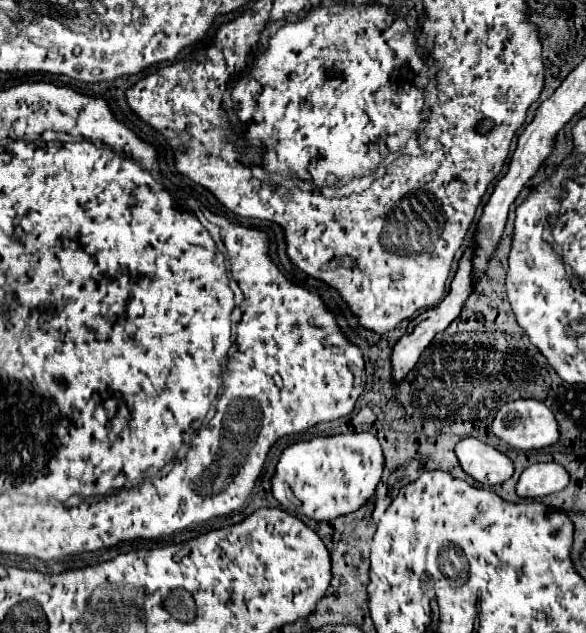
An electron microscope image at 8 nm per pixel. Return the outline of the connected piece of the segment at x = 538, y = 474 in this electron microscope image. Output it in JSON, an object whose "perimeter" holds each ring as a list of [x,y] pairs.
{"perimeter":[[[558,463],[530,465],[516,483],[518,497],[544,497],[562,491],[570,481],[566,469]]]}

